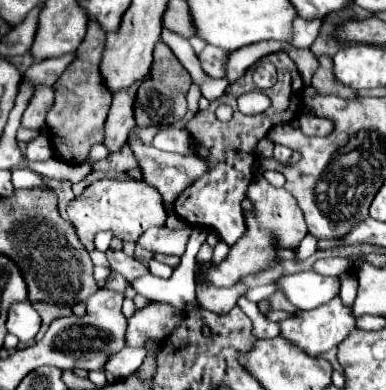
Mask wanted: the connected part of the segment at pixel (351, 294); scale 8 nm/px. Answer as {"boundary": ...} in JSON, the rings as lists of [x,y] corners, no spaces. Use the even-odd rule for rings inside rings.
{"boundary":[[[343,273],[341,275],[341,299],[343,299],[343,303],[351,305],[355,301],[355,295],[357,295],[355,277],[351,273]]]}

